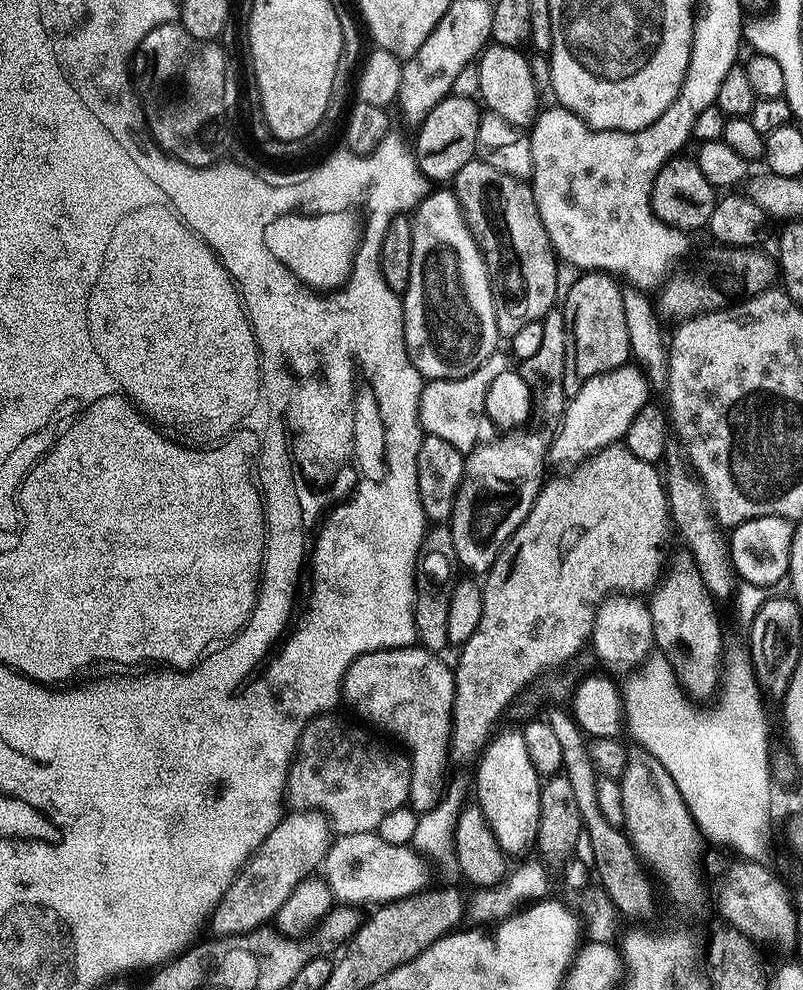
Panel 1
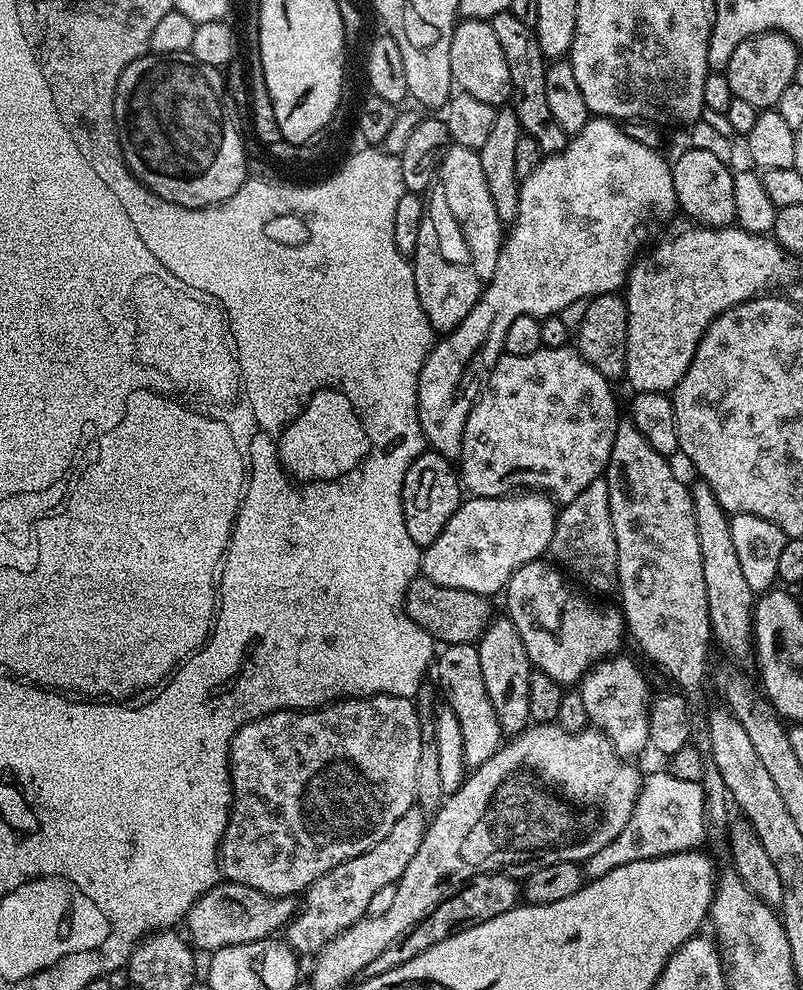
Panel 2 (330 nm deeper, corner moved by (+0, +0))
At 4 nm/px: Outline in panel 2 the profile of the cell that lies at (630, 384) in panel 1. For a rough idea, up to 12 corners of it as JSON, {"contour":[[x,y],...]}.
{"contour":[[539,490],[472,496],[423,549],[438,586],[495,597],[551,549]]}

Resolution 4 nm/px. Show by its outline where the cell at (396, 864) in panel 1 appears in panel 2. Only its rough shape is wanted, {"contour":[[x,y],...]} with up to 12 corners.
{"contour":[[224,880],[191,907],[193,947],[211,954],[269,939],[293,897]]}

